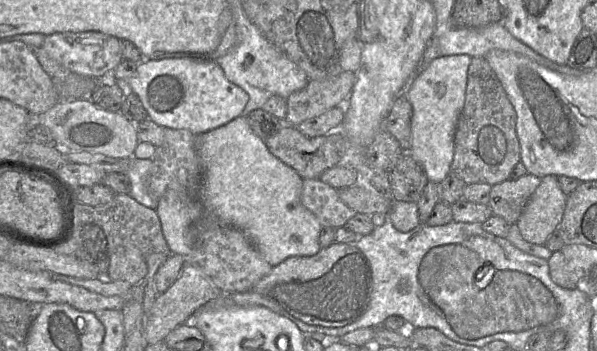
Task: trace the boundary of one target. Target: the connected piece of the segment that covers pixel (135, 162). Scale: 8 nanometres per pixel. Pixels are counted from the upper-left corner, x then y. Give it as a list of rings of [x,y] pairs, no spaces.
[[[133,156],[130,166],[124,174],[128,176],[131,183],[128,195],[138,203],[155,210],[157,201],[152,199],[149,194],[152,161],[150,159],[137,159]]]

